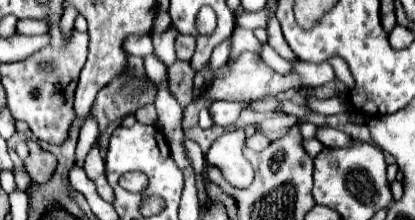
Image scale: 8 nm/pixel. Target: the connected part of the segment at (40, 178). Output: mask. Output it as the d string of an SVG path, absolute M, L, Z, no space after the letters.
M28 142L28 148L30 148L30 154L24 160L24 170L28 172L28 176L32 178L34 184L48 182L57 167L56 156L42 150L42 146L38 142Z

